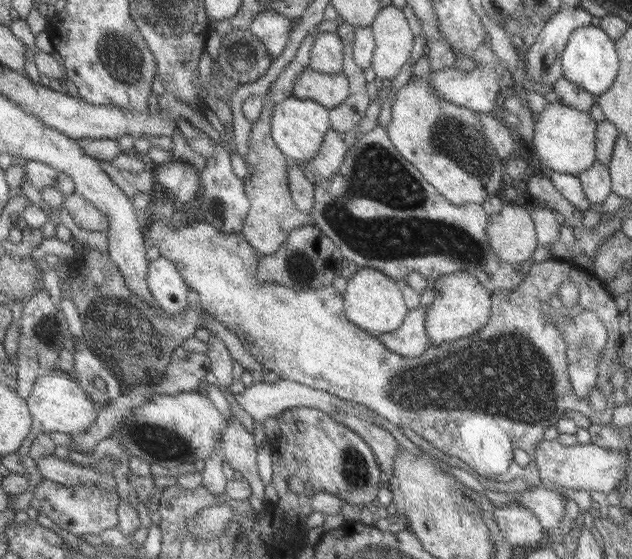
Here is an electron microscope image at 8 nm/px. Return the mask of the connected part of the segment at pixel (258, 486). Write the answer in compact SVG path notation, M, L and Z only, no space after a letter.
M237 417L230 419L228 429L224 432L223 452L230 467L236 472L242 473L244 480L251 485L251 504L257 511L263 510L266 499L266 487L263 479L259 477L257 467L257 441L253 433L249 433L237 420Z

